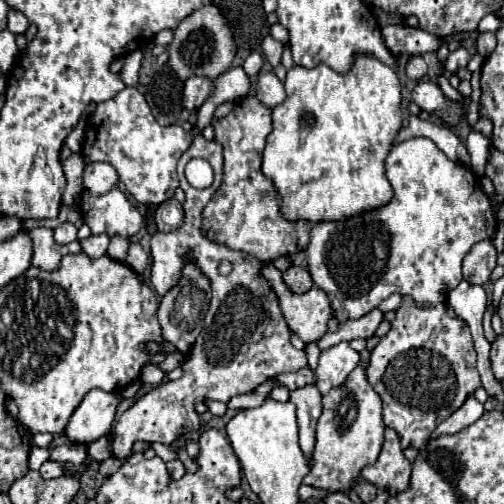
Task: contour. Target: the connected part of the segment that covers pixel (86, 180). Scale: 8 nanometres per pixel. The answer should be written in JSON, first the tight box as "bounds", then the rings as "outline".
{"bounds":[83,163,119,195],"outline":[[[89,163],[83,173],[83,185],[91,195],[105,195],[117,187],[119,175],[111,163]]]}

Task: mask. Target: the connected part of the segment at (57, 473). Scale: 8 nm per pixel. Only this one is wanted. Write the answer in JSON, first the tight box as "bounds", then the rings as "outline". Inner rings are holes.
{"bounds":[39,461,65,479],"outline":[[[45,461],[45,463],[41,465],[39,473],[41,473],[41,477],[43,477],[43,479],[57,479],[57,477],[61,477],[61,475],[65,473],[65,469],[63,469],[63,465],[61,465],[61,463]]]}

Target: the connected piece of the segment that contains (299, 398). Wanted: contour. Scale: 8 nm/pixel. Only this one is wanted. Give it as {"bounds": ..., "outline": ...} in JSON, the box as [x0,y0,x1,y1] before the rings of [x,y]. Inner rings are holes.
{"bounds":[291,387,321,463],"outline":[[[303,387],[301,391],[291,391],[291,399],[297,407],[297,427],[299,427],[299,447],[305,459],[311,463],[315,447],[315,427],[321,415],[321,393],[317,387]]]}

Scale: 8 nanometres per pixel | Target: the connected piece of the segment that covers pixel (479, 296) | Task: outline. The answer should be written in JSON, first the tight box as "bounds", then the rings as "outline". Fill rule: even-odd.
{"bounds":[447,281,487,311],"outline":[[[461,281],[455,289],[449,291],[447,303],[453,311],[485,311],[487,297],[481,285],[471,285],[469,281]]]}

